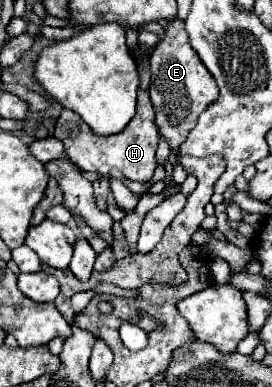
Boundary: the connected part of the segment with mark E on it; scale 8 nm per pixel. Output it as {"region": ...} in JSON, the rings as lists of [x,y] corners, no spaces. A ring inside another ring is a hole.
{"region":[[[171,19],[165,27],[165,35],[155,45],[151,53],[151,103],[155,107],[155,123],[159,133],[169,139],[173,151],[179,151],[179,145],[185,141],[187,133],[197,125],[197,117],[207,109],[207,105],[217,97],[217,85],[195,49],[189,43],[187,31],[181,19]]]}

